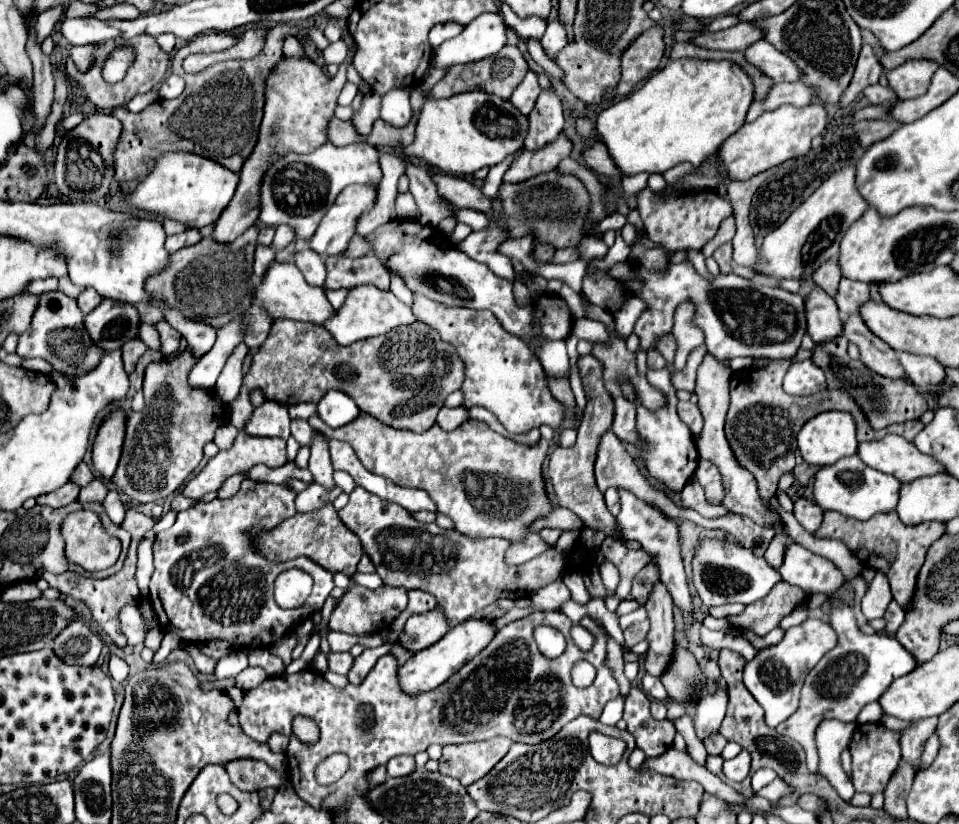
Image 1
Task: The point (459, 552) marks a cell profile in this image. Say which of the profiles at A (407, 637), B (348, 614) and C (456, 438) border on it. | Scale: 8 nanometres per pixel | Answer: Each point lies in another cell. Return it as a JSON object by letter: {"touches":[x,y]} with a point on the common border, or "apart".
{"A":{"touches":[445,614]},"B":{"touches":[395,586]},"C":{"touches":[481,537]}}

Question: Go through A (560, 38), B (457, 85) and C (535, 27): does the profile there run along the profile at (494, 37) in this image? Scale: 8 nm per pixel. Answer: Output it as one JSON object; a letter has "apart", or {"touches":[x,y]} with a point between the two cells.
{"A":"apart","B":{"touches":[479,59]},"C":{"touches":[503,19]}}

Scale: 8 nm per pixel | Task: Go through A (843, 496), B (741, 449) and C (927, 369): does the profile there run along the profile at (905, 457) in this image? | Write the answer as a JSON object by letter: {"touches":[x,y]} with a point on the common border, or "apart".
{"A":{"touches":[878,469]},"B":{"touches":[886,435]},"C":"apart"}

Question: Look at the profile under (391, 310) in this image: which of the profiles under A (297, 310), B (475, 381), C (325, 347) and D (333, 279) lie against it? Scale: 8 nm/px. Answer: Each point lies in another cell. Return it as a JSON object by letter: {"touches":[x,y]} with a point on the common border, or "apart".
{"A":{"touches":[331,318]},"B":{"touches":[412,312]},"C":{"touches":[363,339]},"D":{"touches":[369,283]}}

